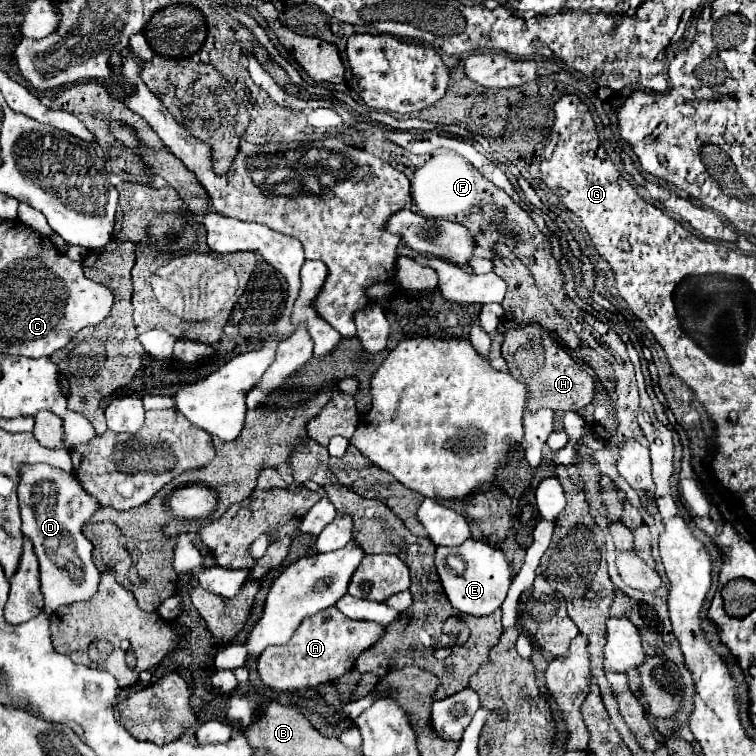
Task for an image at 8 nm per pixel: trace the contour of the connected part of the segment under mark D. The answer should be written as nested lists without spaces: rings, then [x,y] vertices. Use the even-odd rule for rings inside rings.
[[[34,464],[20,468],[18,500],[22,514],[22,534],[32,542],[40,562],[40,580],[46,614],[58,606],[84,602],[96,594],[98,568],[92,562],[92,542],[82,534],[82,526],[100,510],[98,500],[90,496],[78,480],[60,468]]]

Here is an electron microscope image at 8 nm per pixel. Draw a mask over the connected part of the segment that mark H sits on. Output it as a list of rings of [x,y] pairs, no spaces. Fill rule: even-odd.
[[[522,326],[514,330],[506,330],[504,344],[502,344],[502,356],[508,362],[508,372],[528,384],[530,398],[528,398],[528,410],[536,412],[538,408],[550,408],[556,412],[578,412],[584,406],[588,406],[594,398],[594,378],[580,368],[578,362],[572,360],[572,356],[564,350],[560,340],[550,334],[548,330],[542,330],[540,326]]]

